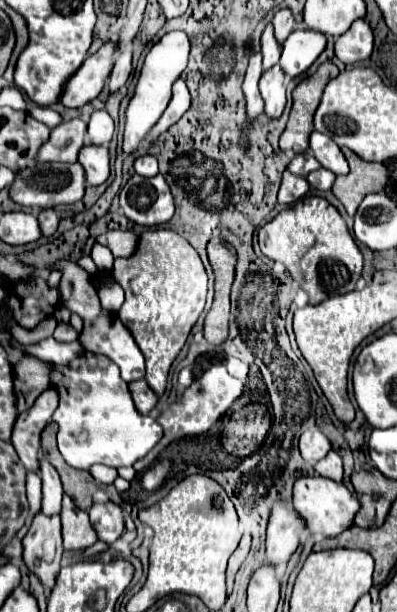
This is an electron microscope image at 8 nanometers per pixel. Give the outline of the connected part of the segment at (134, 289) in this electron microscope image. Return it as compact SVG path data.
M166 228L148 230L140 236L138 250L130 258L116 258L114 278L124 288L126 300L116 316L132 330L132 336L146 358L146 382L162 396L170 366L204 310L208 276L198 252L186 238Z

